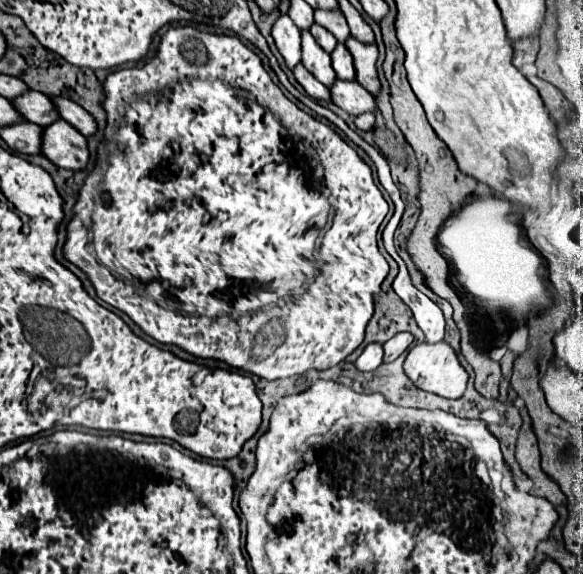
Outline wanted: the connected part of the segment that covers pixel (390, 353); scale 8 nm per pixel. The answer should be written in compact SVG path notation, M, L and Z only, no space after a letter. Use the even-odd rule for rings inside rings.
M400 332L394 338L390 338L384 344L384 362L394 362L402 352L406 352L410 348L412 342L414 342L414 336L408 332Z

